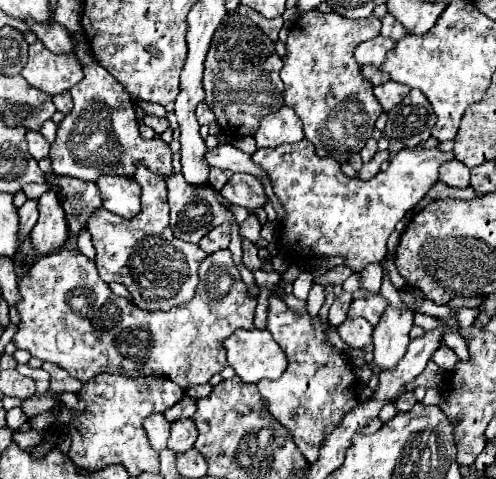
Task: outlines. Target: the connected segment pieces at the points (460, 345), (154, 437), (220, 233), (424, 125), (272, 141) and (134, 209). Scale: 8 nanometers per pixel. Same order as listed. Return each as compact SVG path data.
M447 332L444 335L444 344L454 350L461 361L470 359L466 341L459 332Z
M154 412L152 416L148 416L148 418L142 422L142 426L144 426L144 430L146 430L146 434L148 434L150 444L152 444L154 450L160 452L162 448L166 448L170 424L164 420L162 414L156 414L156 412Z
M222 224L218 228L214 228L208 236L204 236L204 240L200 240L200 248L206 252L206 254L212 254L216 250L222 250L222 248L228 248L230 244L230 232L232 232L232 224Z
M410 90L408 96L388 112L384 136L400 140L406 148L414 148L430 138L436 114L420 90Z
M284 106L278 112L264 116L254 138L258 148L276 148L278 144L286 142L300 142L304 138L304 132L300 118L292 114L292 108Z
M122 176L100 178L98 182L102 194L102 206L126 220L134 218L140 212L140 186L136 180L124 180Z

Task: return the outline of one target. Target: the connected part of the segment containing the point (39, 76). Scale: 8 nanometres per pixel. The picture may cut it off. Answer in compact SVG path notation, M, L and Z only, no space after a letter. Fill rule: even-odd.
M36 40L30 44L28 54L28 62L22 70L24 80L50 96L68 92L84 76L82 62L78 60L76 52L52 54L44 48L44 44L40 44L40 40Z

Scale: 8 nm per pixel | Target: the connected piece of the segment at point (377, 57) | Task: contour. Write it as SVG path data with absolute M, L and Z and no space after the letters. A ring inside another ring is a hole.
M376 36L368 42L362 42L356 52L354 52L354 58L358 64L376 64L380 66L384 60L386 60L386 54L390 50L396 48L396 42L390 40L390 38L384 38L384 36Z

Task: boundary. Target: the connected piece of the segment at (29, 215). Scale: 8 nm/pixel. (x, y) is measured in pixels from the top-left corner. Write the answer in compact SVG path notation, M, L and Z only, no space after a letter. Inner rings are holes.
M26 200L26 204L18 210L18 216L20 216L20 238L22 242L30 236L36 220L38 220L38 210L36 210L36 200Z

